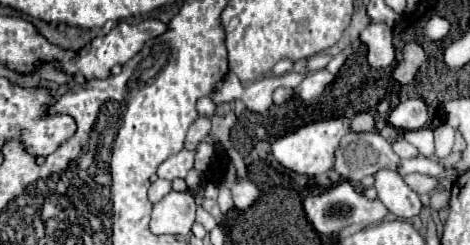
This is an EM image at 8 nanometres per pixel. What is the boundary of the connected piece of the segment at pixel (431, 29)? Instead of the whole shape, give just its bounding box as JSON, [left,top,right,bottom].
[425,16,449,40]

